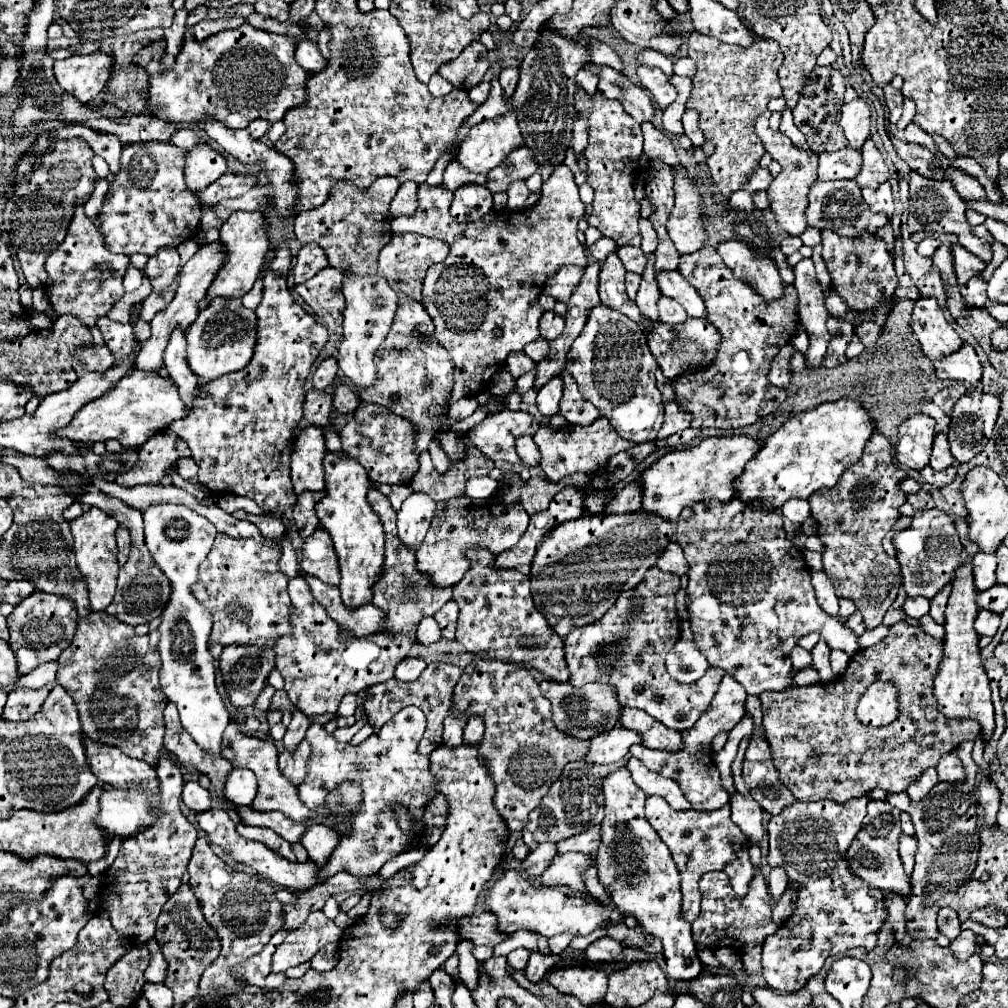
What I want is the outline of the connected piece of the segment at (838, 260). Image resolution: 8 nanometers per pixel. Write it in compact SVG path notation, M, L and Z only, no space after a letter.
M822 230L822 246L822 258L832 276L832 288L844 298L850 308L860 312L874 310L874 322L862 322L854 328L854 334L860 338L860 342L864 346L872 346L882 332L882 326L894 302L894 290L898 286L892 256L886 250L884 240L874 234L864 234L862 238L842 238L832 230Z

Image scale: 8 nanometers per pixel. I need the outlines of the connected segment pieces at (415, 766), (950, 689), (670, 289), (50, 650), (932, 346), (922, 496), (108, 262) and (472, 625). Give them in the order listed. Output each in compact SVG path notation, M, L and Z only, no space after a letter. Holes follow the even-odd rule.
M408 706L400 710L382 730L376 730L370 738L366 738L360 746L342 744L332 734L324 730L320 724L312 724L306 732L306 740L312 746L312 754L308 760L308 774L306 780L300 784L298 794L302 802L314 810L326 810L326 796L340 786L342 780L350 780L362 784L364 804L352 818L352 834L342 836L340 844L332 852L332 858L324 868L320 868L320 878L334 876L336 872L350 872L354 876L376 876L378 870L398 856L400 852L408 850L414 838L422 838L426 824L422 822L424 806L428 806L428 798L438 794L436 778L430 772L430 758L418 754L418 742L424 734L426 718L424 712L416 706ZM394 806L404 806L410 810L412 824L416 830L412 834L404 834L398 826L398 818L394 814Z
M964 562L956 568L952 580L952 594L946 606L946 640L944 640L944 660L934 676L934 696L938 700L938 710L948 718L972 718L978 720L982 726L982 736L990 738L996 724L994 724L994 706L990 698L990 684L986 670L980 660L980 648L974 630L974 620L978 614L976 606L976 586L972 586L972 562Z
M660 272L658 276L658 286L660 292L668 298L674 298L678 304L682 304L692 318L702 318L706 320L706 310L704 310L704 300L698 294L698 290L686 282L678 272Z
M32 594L24 602L20 602L14 612L8 616L10 628L10 646L18 660L20 674L32 672L32 668L58 660L60 652L66 650L76 632L76 610L74 606L64 606L64 598L54 594Z
M936 298L916 300L912 312L912 332L920 342L924 356L930 360L940 360L962 346L958 332L944 318Z
M920 490L916 494L908 494L908 502L912 504L914 510L924 510L924 508L930 508L932 506L932 498L924 490Z
M76 206L76 214L72 216L72 226L68 226L68 234L64 242L46 258L48 280L44 284L52 306L58 314L72 314L82 324L94 326L100 316L106 316L110 308L124 296L122 278L130 264L128 256L112 254L104 246L104 238L98 236L100 230L88 220L84 214L84 206Z
M470 546L464 554L468 554L470 568L454 586L452 594L452 600L460 606L456 640L478 658L510 658L510 662L512 658L528 658L528 662L520 664L532 666L550 680L566 682L570 674L564 662L564 640L552 634L546 618L536 610L530 592L530 578L516 570L496 570L496 566L492 566L496 556L490 550L484 550L484 546Z

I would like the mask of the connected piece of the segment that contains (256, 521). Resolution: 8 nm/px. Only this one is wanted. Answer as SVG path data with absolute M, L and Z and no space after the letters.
M236 510L232 516L238 518L238 520L248 520L248 522L252 522L252 524L258 528L258 532L260 532L264 538L268 538L268 540L282 540L282 536L284 536L284 524L282 524L280 518L254 516L254 514L248 514L248 512L244 512L244 510Z

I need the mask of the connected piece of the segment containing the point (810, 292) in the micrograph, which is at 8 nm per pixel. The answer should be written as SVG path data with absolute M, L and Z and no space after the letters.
M810 258L800 260L794 266L794 274L796 274L794 286L798 292L800 324L810 334L810 348L808 348L806 364L810 368L820 368L826 356L828 342L830 342L830 332L826 328L826 320L830 318L830 314L824 304L824 292L816 280L814 262Z

